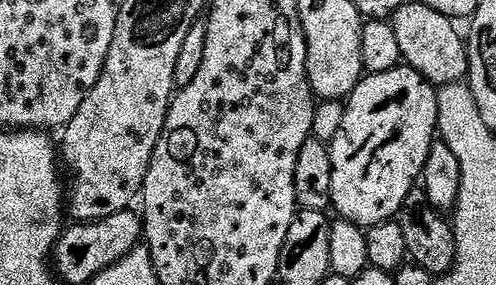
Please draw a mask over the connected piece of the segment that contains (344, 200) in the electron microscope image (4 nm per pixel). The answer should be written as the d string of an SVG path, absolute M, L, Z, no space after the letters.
M403 63L396 66L392 71L380 71L379 73L363 76L355 89L350 92L349 97L345 98L344 104L346 106L344 123L340 123L340 131L336 131L336 135L328 143L330 146L330 158L332 159L332 195L330 196L330 204L333 212L338 212L337 216L341 220L350 221L358 225L362 230L368 230L385 221L395 220L398 214L402 212L404 199L408 199L410 192L421 182L422 172L438 133L438 94L435 86L431 85L429 81L425 81L409 65Z

